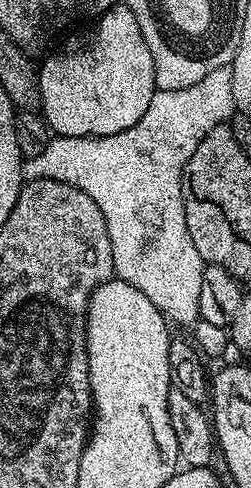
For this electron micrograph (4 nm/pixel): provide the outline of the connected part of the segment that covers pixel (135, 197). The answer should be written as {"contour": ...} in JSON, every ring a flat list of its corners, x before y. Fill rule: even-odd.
{"contour":[[232,68,216,69,211,71,211,75,207,75,207,79,201,79,199,83,195,83,195,87,187,87,179,91,158,89,157,92,151,95,151,104,148,105,147,111,143,111,143,119,139,119,139,123,135,123,135,127,127,127,115,135,103,135,102,137,50,136,49,141,46,143,43,151,39,152,39,155,24,158,21,166,21,175,25,181,51,179,52,181,62,181,71,187,79,187,83,191,87,191,87,195,91,195,91,199,95,199,95,203,99,203,99,211,103,211,103,219,107,219,107,231,111,235,111,247,113,248,114,274,120,280,131,283,136,289,143,291,143,295,147,295,147,299,151,299,151,303,155,303,155,307,165,318,173,319,173,316,177,313,177,297,196,299,199,295,199,287,203,287,203,271,206,267,206,262,201,260,199,251,195,251,195,243,187,231,185,200,181,194,181,179,185,175,185,164,191,159,191,155,195,155,195,147,199,147,203,135,207,135,207,131,211,131,216,125,226,124,234,116,234,113]]}

